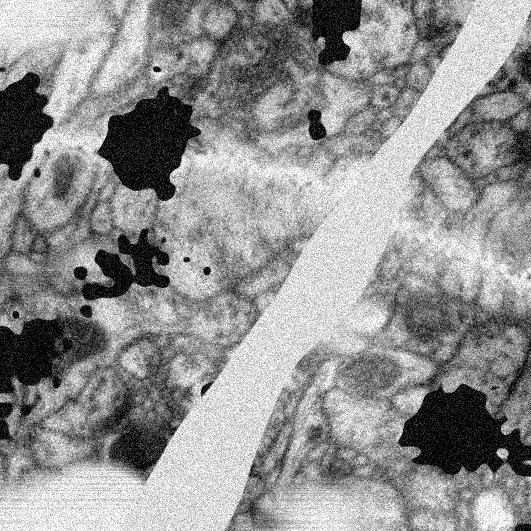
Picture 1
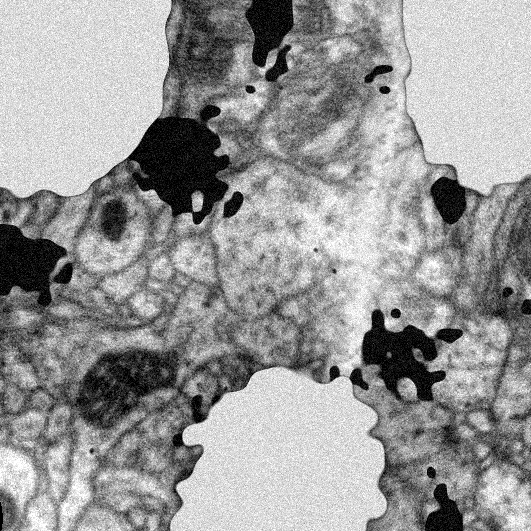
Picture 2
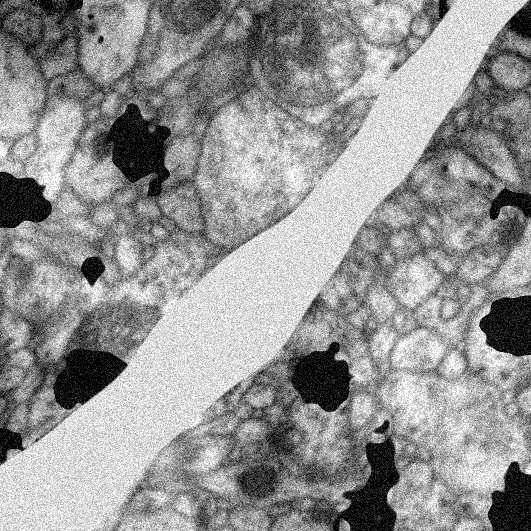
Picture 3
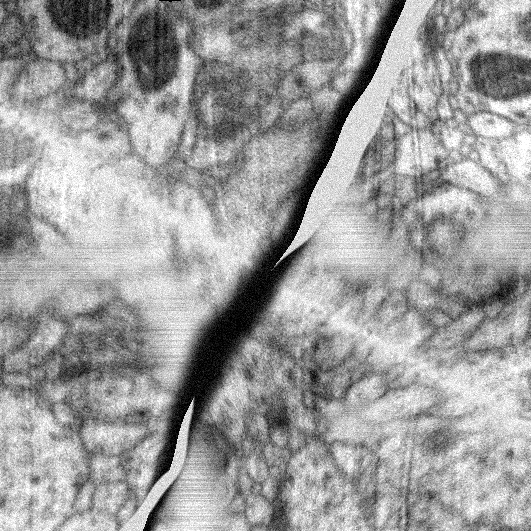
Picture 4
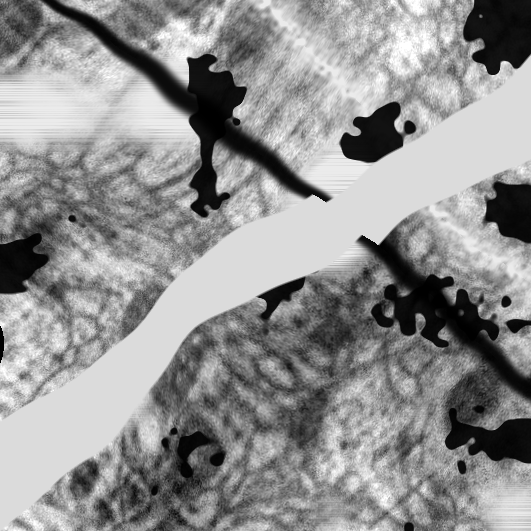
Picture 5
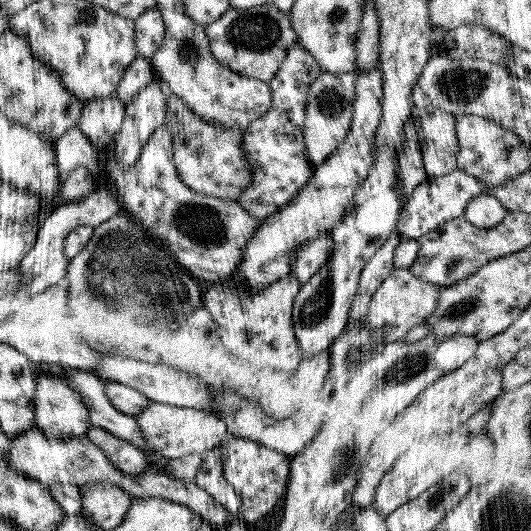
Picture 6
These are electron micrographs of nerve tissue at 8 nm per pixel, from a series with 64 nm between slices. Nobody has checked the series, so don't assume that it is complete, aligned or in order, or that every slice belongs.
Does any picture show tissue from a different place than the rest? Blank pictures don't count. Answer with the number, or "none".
6

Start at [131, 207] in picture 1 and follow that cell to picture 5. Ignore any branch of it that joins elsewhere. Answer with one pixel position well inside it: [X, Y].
[243, 207]

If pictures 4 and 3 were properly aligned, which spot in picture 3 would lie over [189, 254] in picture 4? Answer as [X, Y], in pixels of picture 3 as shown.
[95, 140]

